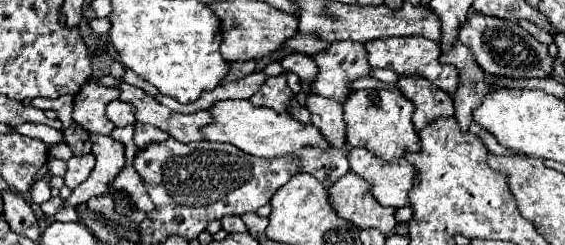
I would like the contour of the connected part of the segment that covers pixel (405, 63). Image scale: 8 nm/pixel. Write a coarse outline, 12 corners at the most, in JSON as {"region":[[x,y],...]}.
{"region":[[422,36],[364,44],[374,68],[420,74],[450,96],[458,70]]}

